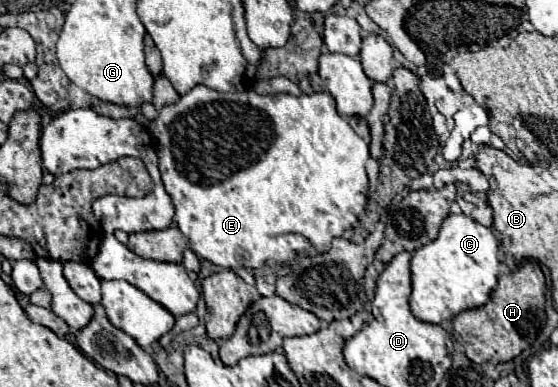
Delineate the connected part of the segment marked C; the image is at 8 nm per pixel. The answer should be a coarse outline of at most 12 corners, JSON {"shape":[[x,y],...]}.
{"shape":[[448,215],[412,253],[410,309],[442,323],[507,270],[492,229]]}

